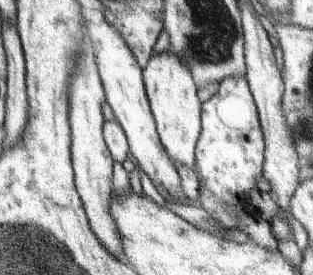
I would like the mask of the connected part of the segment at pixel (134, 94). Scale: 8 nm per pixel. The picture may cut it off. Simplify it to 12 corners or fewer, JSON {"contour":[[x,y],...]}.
{"contour":[[88,23],[107,104],[166,204],[188,204],[158,139],[144,69],[114,25]]}

